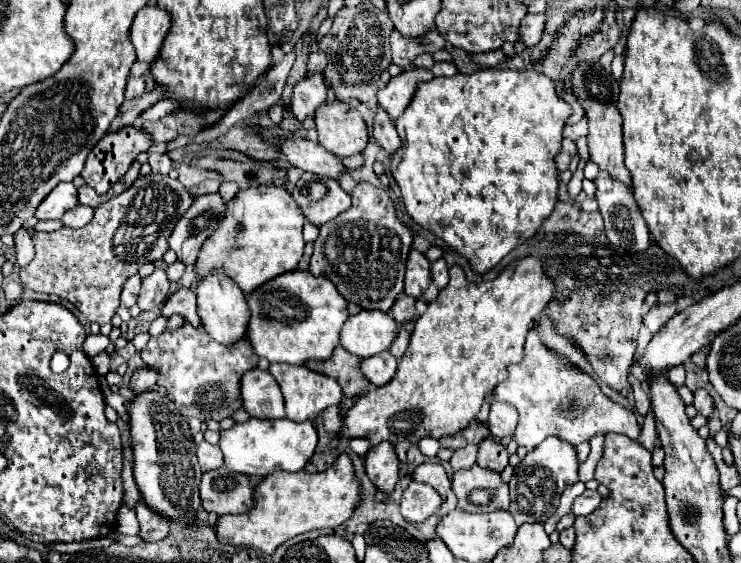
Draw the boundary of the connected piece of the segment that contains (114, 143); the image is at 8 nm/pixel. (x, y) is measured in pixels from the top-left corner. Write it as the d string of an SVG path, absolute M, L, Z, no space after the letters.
M128 126L128 128L122 128L120 132L108 134L90 150L90 156L86 158L86 164L84 164L84 170L80 172L80 176L98 194L104 194L114 182L118 182L126 174L126 170L130 168L134 158L140 152L146 152L150 148L150 144L152 144L150 134L146 134L142 128L134 128L134 126Z

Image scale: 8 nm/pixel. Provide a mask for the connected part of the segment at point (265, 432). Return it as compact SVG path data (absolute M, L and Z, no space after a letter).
M250 418L244 424L234 424L230 430L220 432L220 450L224 454L226 468L246 474L250 478L264 478L276 470L298 472L314 454L318 436L316 428L310 420L306 422L292 422L288 418L280 420L258 420Z

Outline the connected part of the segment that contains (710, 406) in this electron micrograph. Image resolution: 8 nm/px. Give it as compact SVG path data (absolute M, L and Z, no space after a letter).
M698 388L694 390L694 408L698 410L698 414L710 418L712 412L714 412L714 402L712 402L712 396L704 390L704 388Z

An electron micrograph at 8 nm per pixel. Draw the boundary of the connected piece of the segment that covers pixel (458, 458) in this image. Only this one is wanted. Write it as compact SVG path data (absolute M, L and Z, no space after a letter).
M468 444L466 448L460 448L452 454L450 464L454 470L466 470L472 468L476 464L476 454L478 454L478 446L476 444Z

